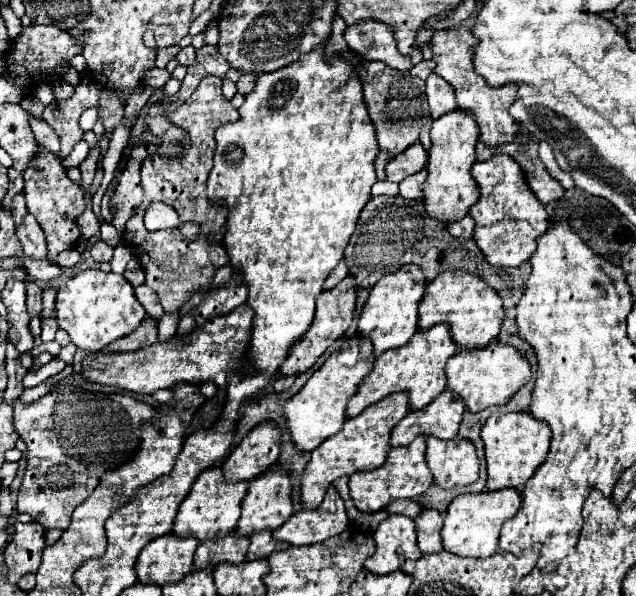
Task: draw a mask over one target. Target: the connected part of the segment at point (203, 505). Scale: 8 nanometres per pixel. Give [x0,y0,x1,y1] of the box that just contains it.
[172,468,248,544]

